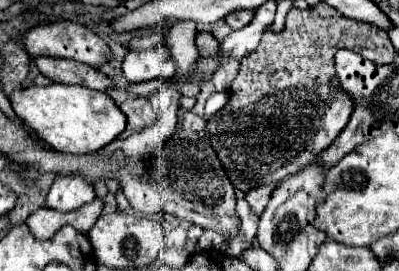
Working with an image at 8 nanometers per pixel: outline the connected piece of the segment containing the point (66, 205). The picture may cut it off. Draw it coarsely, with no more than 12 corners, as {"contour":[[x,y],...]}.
{"contour":[[81,175],[55,177],[45,207],[61,213],[95,199]]}

